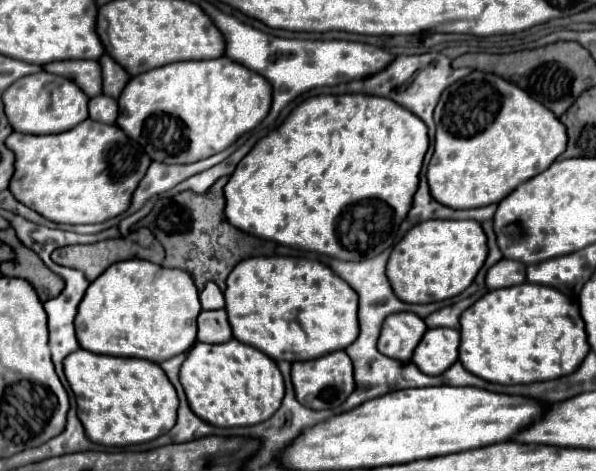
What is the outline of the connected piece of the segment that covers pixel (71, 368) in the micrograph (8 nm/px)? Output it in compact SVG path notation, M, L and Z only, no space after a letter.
M79 348L63 362L65 378L77 400L85 434L103 446L131 446L169 432L177 420L177 392L159 364L149 360L101 356Z

